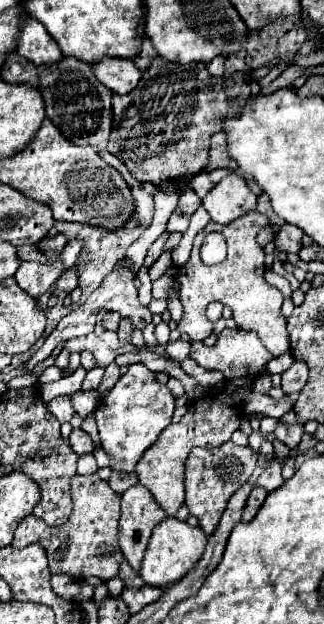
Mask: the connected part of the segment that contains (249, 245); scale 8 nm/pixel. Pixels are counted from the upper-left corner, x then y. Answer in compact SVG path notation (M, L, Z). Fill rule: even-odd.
M249 211L241 217L237 217L235 221L231 221L229 225L217 225L215 221L211 221L205 229L201 229L197 233L191 257L183 267L179 267L179 275L177 275L177 283L181 287L179 299L183 301L183 309L185 309L183 319L179 321L177 329L181 333L187 333L191 341L203 341L205 337L209 337L213 333L213 323L209 323L209 319L205 317L205 307L211 301L219 301L219 303L231 307L233 319L241 329L257 331L263 345L271 353L275 353L275 357L289 351L287 317L281 315L283 295L279 289L271 287L265 281L265 277L263 277L265 275L265 263L263 263L265 253L263 253L263 247L255 241L257 231L265 225L269 225L269 219L265 215L261 215L257 211ZM211 231L221 231L229 243L229 263L225 263L223 267L221 265L207 267L199 259L199 249L201 249L203 237Z

